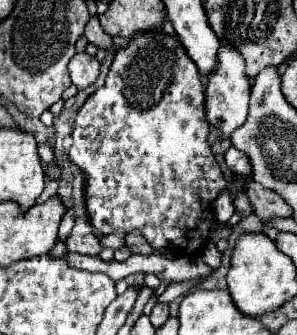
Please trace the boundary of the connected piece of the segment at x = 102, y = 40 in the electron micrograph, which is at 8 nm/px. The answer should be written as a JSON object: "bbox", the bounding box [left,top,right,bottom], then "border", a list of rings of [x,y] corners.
{"bbox":[83,17,113,49],"border":[[[91,17],[91,19],[89,19],[89,23],[87,23],[87,31],[85,31],[83,35],[89,39],[89,43],[93,43],[93,45],[97,45],[97,47],[103,47],[103,49],[113,47],[113,39],[101,29],[97,17]]]}

